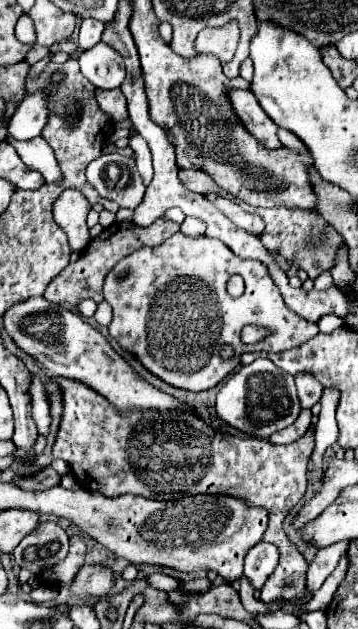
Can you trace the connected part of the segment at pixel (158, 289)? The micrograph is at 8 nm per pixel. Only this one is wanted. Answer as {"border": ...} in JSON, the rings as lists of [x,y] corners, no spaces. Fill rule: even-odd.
{"border":[[[176,232],[156,248],[140,248],[122,258],[104,280],[104,300],[114,310],[108,332],[118,340],[120,348],[134,354],[148,372],[166,384],[192,392],[202,392],[222,382],[240,366],[244,352],[284,352],[318,334],[316,324],[288,310],[262,262],[238,258],[220,240],[188,238],[182,232]],[[122,270],[128,270],[128,276],[118,280]],[[234,274],[246,282],[246,292],[240,298],[232,298],[226,292],[226,282]],[[198,308],[200,324],[188,324],[194,322]],[[244,324],[260,324],[274,334],[254,346],[246,346],[240,340]],[[224,344],[234,348],[236,356],[232,360],[220,358]]]}

